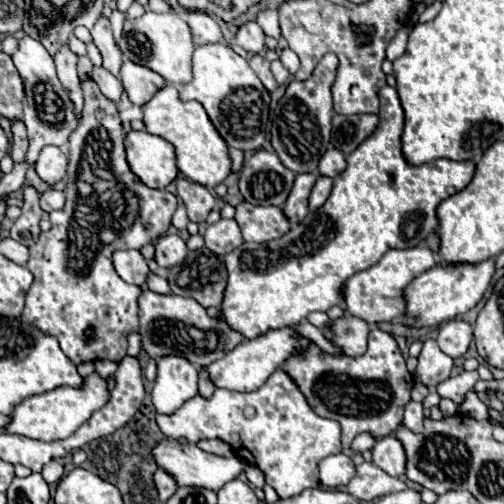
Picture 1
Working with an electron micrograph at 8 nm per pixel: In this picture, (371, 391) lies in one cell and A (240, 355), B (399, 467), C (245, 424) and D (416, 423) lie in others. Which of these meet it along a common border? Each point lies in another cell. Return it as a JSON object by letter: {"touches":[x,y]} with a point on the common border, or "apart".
{"A":{"touches":[296,354]},"B":{"touches":[386,435]},"C":{"touches":[313,409]},"D":{"touches":[403,412]}}

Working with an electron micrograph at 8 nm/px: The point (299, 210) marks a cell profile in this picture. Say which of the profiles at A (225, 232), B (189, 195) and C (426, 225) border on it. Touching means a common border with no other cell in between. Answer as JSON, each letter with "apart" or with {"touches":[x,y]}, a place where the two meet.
{"A":"apart","B":"apart","C":{"touches":[300,220]}}

